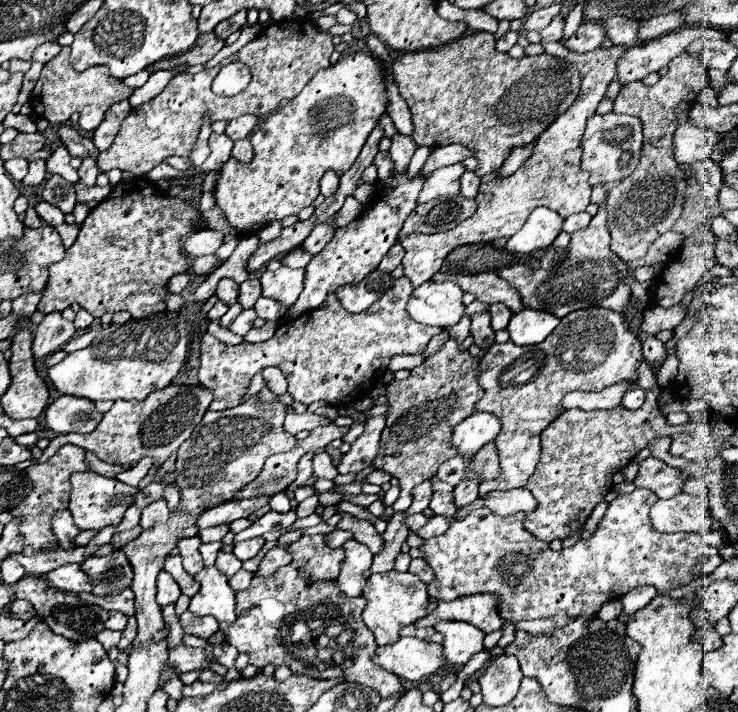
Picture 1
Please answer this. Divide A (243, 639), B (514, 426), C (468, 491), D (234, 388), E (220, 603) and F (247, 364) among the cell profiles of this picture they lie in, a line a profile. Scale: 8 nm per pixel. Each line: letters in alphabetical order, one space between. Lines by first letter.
A
B
C
D F
E

